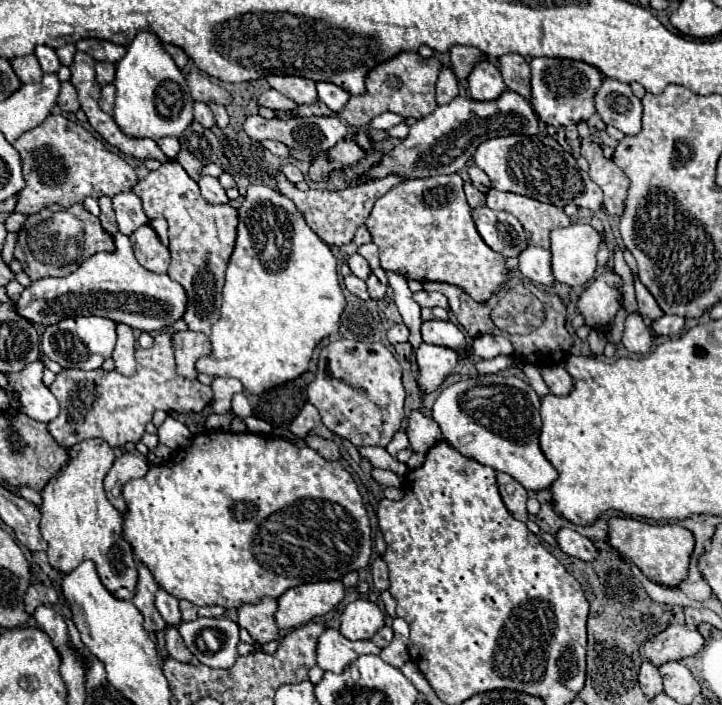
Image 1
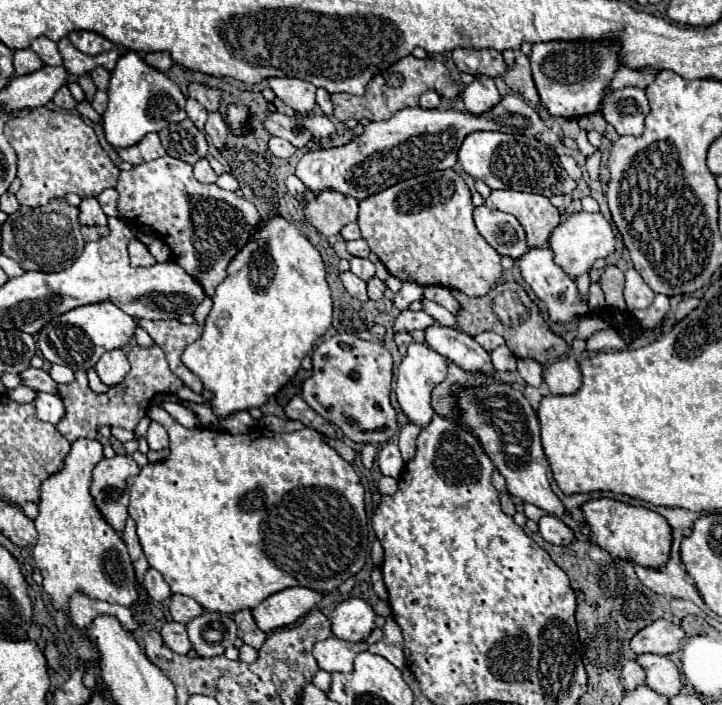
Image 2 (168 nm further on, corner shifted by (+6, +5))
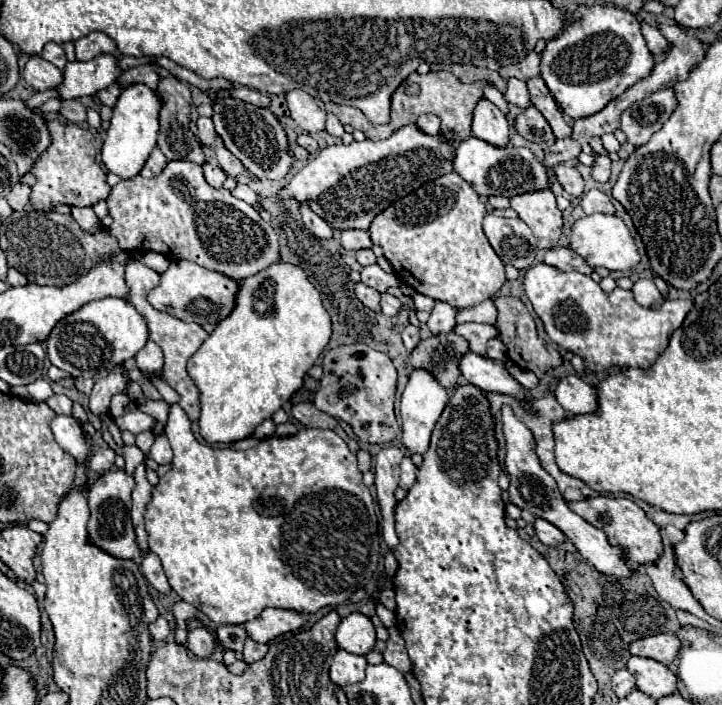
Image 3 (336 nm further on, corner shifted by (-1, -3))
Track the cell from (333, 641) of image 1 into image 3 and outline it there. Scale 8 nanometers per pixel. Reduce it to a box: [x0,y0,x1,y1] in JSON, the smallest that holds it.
[331,649,367,687]

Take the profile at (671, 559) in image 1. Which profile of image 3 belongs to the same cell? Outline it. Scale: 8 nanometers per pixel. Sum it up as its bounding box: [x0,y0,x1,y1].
[569,495,663,565]

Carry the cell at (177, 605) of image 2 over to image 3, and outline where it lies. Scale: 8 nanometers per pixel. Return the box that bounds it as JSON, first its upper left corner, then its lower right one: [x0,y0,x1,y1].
[173,600,199,645]

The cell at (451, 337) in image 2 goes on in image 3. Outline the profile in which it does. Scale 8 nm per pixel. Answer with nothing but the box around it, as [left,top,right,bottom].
[459,351,525,401]

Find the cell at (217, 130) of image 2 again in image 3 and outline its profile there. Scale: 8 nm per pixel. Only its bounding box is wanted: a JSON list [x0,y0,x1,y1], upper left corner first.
[215,135,245,177]

